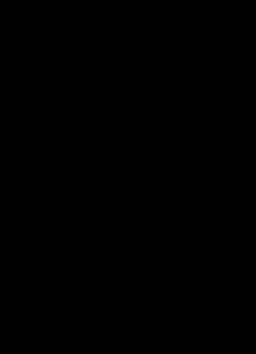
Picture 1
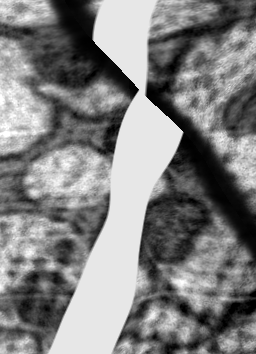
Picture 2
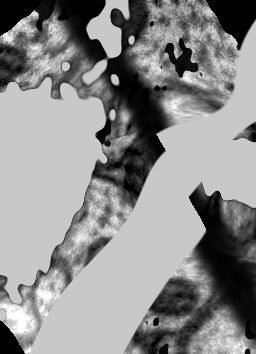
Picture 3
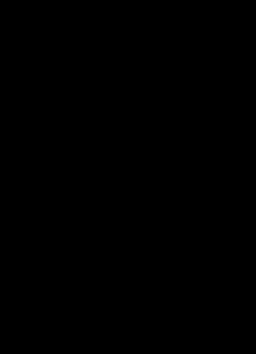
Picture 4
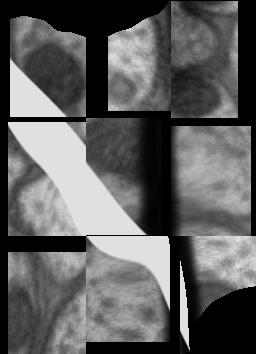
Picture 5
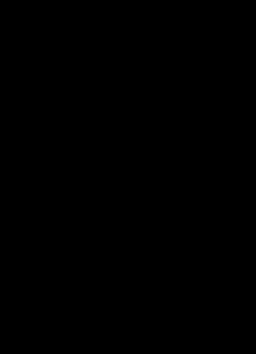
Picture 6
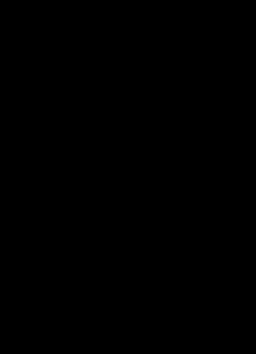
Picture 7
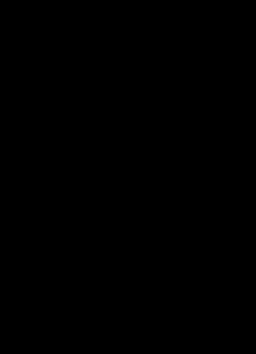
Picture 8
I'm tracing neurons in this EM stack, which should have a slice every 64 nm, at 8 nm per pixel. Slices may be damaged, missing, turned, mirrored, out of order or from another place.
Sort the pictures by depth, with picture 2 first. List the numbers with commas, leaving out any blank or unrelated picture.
2, 5, 3

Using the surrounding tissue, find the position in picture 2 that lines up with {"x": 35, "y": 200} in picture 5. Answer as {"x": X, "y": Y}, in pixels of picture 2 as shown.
{"x": 198, "y": 294}

